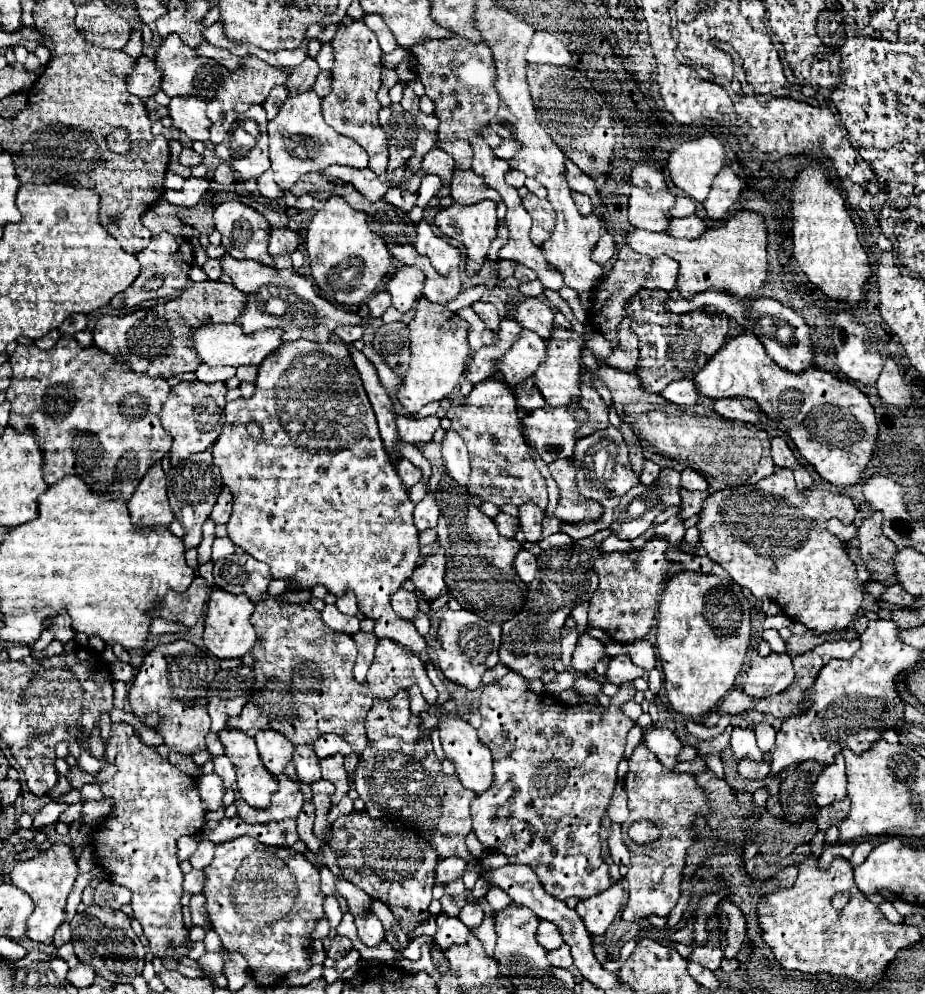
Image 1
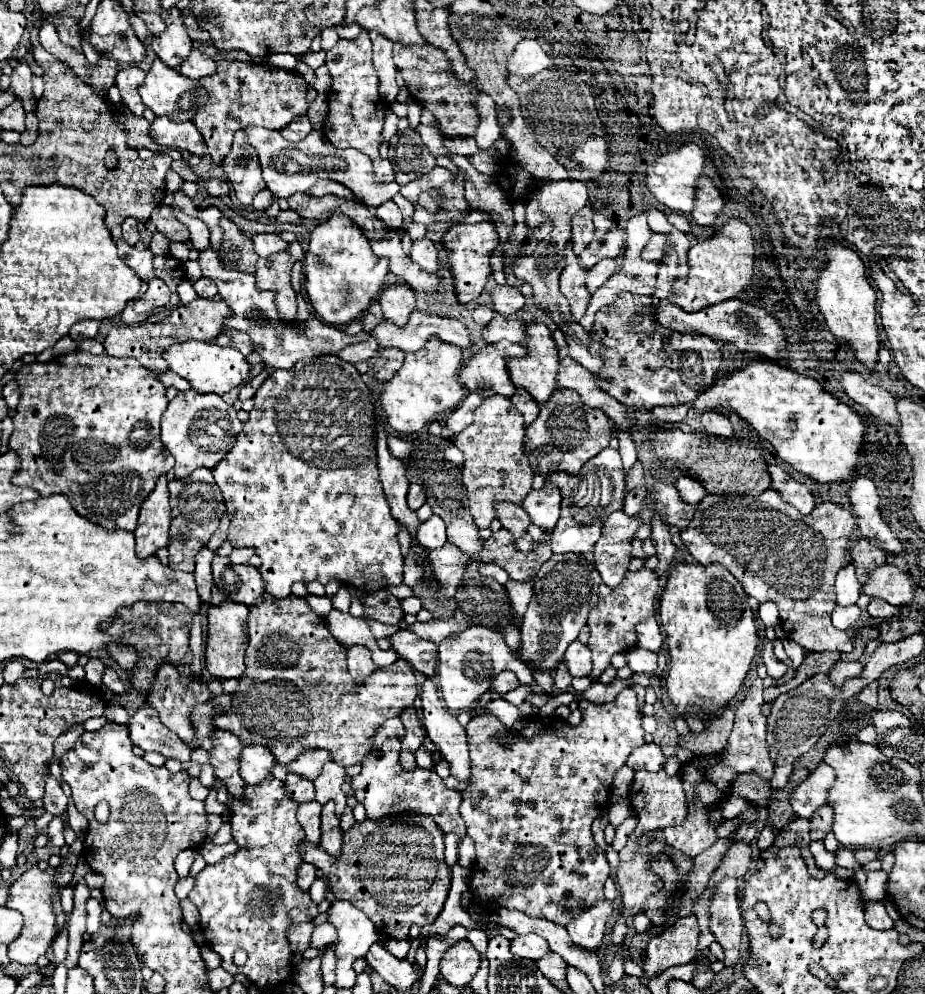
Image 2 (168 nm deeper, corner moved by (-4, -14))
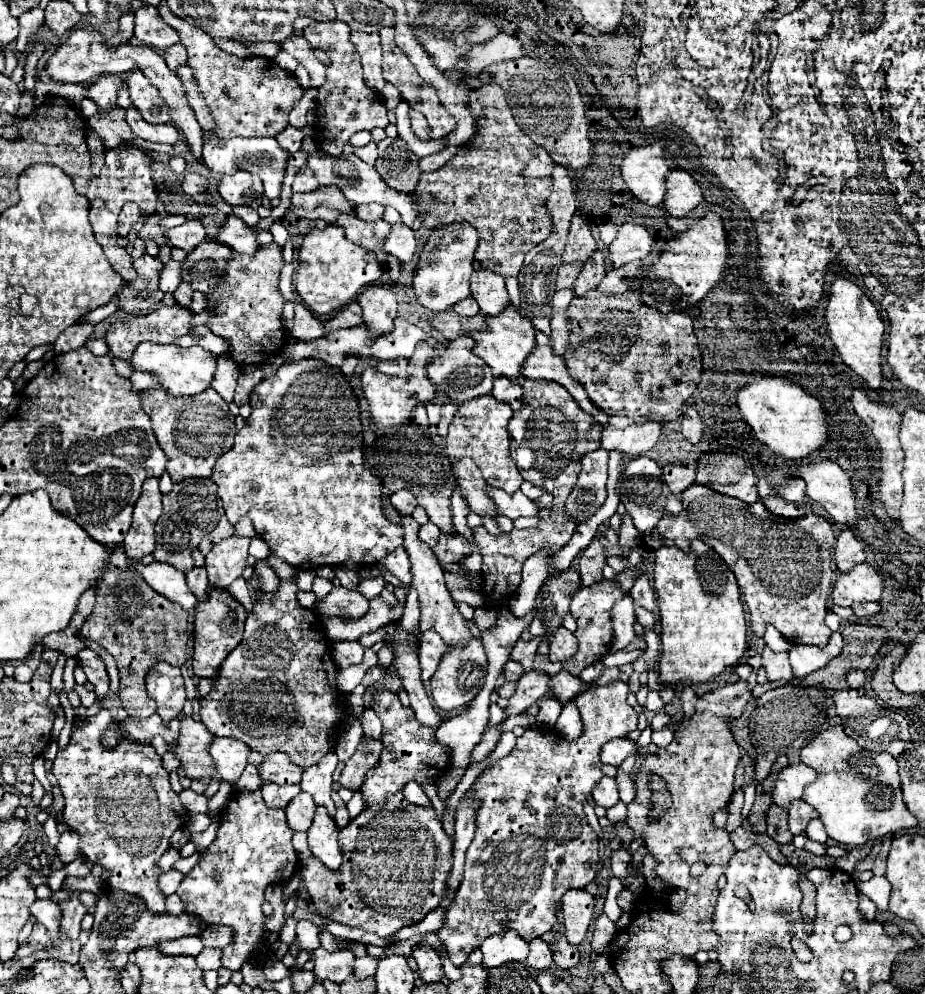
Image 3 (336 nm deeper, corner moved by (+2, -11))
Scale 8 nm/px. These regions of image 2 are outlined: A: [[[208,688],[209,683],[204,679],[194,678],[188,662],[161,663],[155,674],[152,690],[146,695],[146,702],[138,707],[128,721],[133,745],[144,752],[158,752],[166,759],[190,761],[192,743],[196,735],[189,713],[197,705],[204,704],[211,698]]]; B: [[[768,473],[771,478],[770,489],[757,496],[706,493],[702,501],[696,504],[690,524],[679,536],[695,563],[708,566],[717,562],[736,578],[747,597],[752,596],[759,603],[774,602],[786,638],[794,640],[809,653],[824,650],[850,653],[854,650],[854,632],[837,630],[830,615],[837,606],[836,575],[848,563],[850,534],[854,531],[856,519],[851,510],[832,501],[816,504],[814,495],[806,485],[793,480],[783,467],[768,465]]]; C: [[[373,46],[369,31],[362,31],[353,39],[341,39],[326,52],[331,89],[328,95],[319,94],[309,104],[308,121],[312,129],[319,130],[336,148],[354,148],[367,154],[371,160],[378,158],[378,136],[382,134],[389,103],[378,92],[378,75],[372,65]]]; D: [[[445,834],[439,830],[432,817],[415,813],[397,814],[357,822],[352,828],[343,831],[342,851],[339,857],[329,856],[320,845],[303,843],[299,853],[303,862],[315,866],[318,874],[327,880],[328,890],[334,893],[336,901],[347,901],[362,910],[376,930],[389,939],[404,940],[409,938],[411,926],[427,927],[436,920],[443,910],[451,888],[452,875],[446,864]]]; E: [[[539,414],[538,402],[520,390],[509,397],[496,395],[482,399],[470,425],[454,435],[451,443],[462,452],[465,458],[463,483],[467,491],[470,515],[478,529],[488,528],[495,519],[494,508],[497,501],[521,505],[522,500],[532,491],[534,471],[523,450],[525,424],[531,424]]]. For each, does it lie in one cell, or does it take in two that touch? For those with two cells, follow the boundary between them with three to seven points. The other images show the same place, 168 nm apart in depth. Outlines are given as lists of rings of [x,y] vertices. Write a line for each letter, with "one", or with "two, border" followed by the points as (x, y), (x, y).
A: two, border (146, 702), (155, 709), (159, 719), (167, 727), (191, 746)
B: two, border (770, 489), (775, 489), (784, 501), (793, 505), (802, 514), (808, 514), (817, 504)
C: two, border (327, 95), (327, 109), (321, 130)
D: one
E: two, border (509, 397), (517, 410), (525, 423)

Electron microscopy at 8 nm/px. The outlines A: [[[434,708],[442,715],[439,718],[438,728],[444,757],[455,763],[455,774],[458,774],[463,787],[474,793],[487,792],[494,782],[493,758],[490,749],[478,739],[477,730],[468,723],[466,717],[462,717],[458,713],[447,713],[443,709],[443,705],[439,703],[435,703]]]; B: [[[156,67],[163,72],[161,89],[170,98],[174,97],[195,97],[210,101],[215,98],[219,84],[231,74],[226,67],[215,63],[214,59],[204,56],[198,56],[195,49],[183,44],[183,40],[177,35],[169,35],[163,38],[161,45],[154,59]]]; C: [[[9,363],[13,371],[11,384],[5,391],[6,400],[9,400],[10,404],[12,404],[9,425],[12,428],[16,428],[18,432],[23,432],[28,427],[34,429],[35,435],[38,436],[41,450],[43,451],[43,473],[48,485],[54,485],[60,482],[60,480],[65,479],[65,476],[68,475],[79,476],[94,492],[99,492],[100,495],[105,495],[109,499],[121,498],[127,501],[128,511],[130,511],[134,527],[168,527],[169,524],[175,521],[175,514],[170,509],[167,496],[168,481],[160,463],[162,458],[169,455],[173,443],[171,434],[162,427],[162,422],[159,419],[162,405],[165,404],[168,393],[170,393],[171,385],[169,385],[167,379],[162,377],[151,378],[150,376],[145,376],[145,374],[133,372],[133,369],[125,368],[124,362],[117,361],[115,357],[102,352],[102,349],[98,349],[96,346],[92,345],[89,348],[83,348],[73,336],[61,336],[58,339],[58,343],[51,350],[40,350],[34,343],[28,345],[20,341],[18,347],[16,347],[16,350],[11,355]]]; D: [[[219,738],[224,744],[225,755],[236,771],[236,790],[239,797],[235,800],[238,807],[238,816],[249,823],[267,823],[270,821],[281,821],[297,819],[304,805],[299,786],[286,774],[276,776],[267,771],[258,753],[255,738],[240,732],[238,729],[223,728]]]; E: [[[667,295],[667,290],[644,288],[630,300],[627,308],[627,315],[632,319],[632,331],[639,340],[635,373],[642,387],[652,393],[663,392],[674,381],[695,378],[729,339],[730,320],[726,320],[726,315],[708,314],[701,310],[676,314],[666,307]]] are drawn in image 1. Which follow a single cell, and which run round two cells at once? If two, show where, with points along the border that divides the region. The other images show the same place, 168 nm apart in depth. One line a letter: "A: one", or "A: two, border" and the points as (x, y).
A: one
B: one
C: two, border (159, 461), (155, 462), (145, 472), (126, 500)
D: two, border (276, 776), (278, 788), (273, 793), (267, 807), (263, 809), (253, 807), (239, 796)
E: one

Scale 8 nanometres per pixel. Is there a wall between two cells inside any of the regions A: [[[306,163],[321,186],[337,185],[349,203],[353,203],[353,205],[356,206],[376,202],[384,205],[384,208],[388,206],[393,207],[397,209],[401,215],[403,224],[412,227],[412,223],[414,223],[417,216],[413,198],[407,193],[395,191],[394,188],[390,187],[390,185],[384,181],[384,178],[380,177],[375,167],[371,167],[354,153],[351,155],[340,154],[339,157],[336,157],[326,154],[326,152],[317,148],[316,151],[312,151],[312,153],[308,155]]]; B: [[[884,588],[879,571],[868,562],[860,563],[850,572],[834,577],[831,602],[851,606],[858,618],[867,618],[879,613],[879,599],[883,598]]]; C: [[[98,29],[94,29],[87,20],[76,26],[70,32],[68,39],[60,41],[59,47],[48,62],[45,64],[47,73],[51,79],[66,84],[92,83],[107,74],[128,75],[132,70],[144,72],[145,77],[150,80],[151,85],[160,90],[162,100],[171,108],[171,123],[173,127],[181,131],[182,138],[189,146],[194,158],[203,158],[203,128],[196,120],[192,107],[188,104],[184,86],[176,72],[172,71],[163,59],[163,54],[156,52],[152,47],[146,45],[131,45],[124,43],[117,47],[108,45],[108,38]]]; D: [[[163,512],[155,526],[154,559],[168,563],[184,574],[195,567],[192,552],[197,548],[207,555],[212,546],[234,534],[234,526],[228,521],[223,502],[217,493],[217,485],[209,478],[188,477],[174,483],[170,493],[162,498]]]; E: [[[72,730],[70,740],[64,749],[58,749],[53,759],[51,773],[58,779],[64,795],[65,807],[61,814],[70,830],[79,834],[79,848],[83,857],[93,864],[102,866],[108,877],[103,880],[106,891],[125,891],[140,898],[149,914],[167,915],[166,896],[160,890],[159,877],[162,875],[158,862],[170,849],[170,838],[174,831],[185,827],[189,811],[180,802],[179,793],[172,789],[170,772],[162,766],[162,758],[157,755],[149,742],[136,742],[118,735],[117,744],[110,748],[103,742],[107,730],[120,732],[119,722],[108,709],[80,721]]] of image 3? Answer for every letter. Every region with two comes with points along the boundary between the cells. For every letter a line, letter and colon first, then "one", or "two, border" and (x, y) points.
A: one
B: two, border (878, 602), (874, 600), (861, 600), (851, 606)
C: one
D: two, border (224, 516), (219, 519), (215, 527), (198, 543), (197, 548)
E: one

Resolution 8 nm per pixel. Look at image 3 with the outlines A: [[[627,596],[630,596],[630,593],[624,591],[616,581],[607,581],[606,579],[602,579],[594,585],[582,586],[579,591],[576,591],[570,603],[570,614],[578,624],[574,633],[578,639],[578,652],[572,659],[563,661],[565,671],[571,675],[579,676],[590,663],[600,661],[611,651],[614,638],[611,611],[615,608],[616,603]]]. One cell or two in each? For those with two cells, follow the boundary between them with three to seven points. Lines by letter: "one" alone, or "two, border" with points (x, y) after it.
A: one

